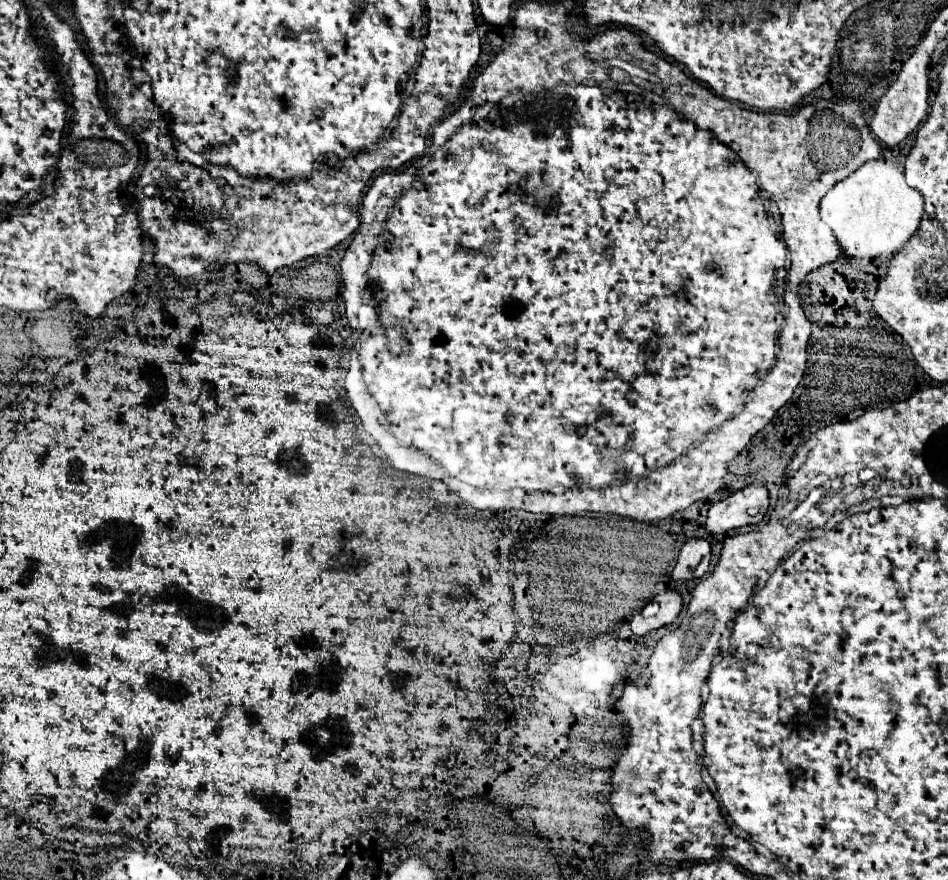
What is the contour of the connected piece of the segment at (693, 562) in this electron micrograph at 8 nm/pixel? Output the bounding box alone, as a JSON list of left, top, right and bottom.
[672,538,712,582]

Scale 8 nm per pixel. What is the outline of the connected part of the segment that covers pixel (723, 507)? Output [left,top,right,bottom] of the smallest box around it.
[706,484,768,536]

